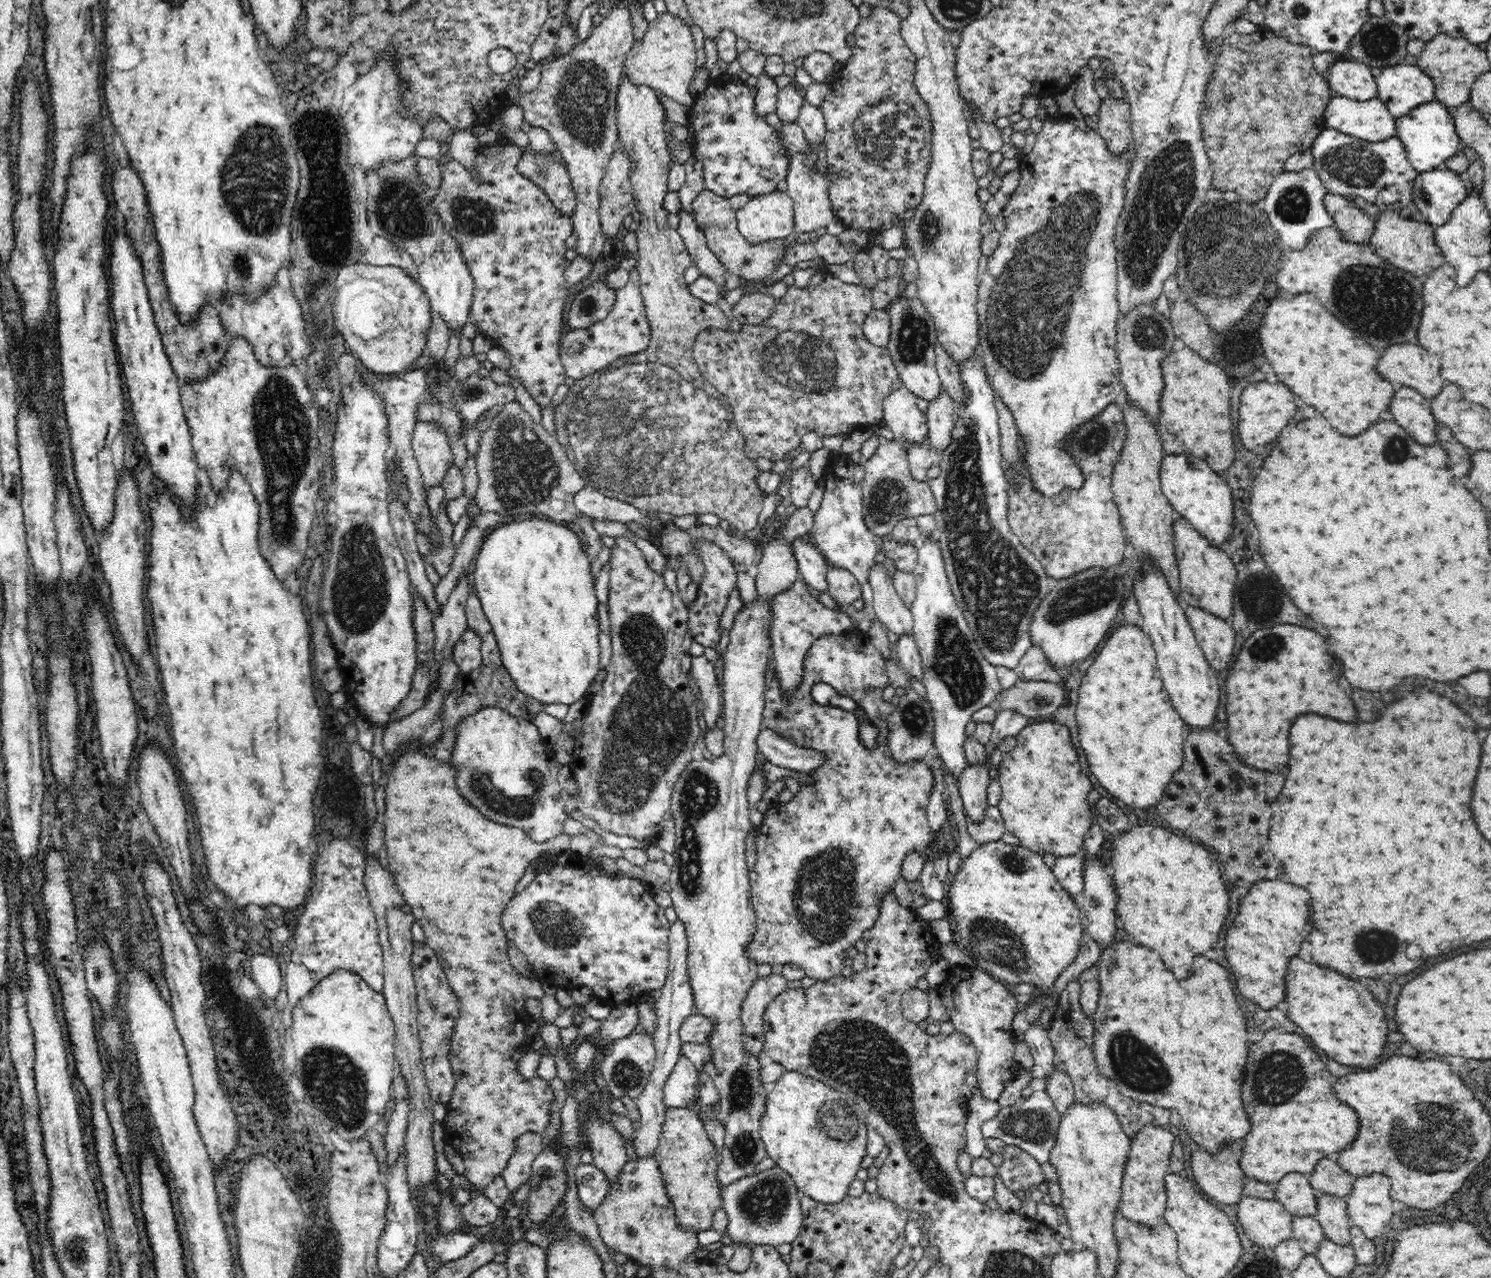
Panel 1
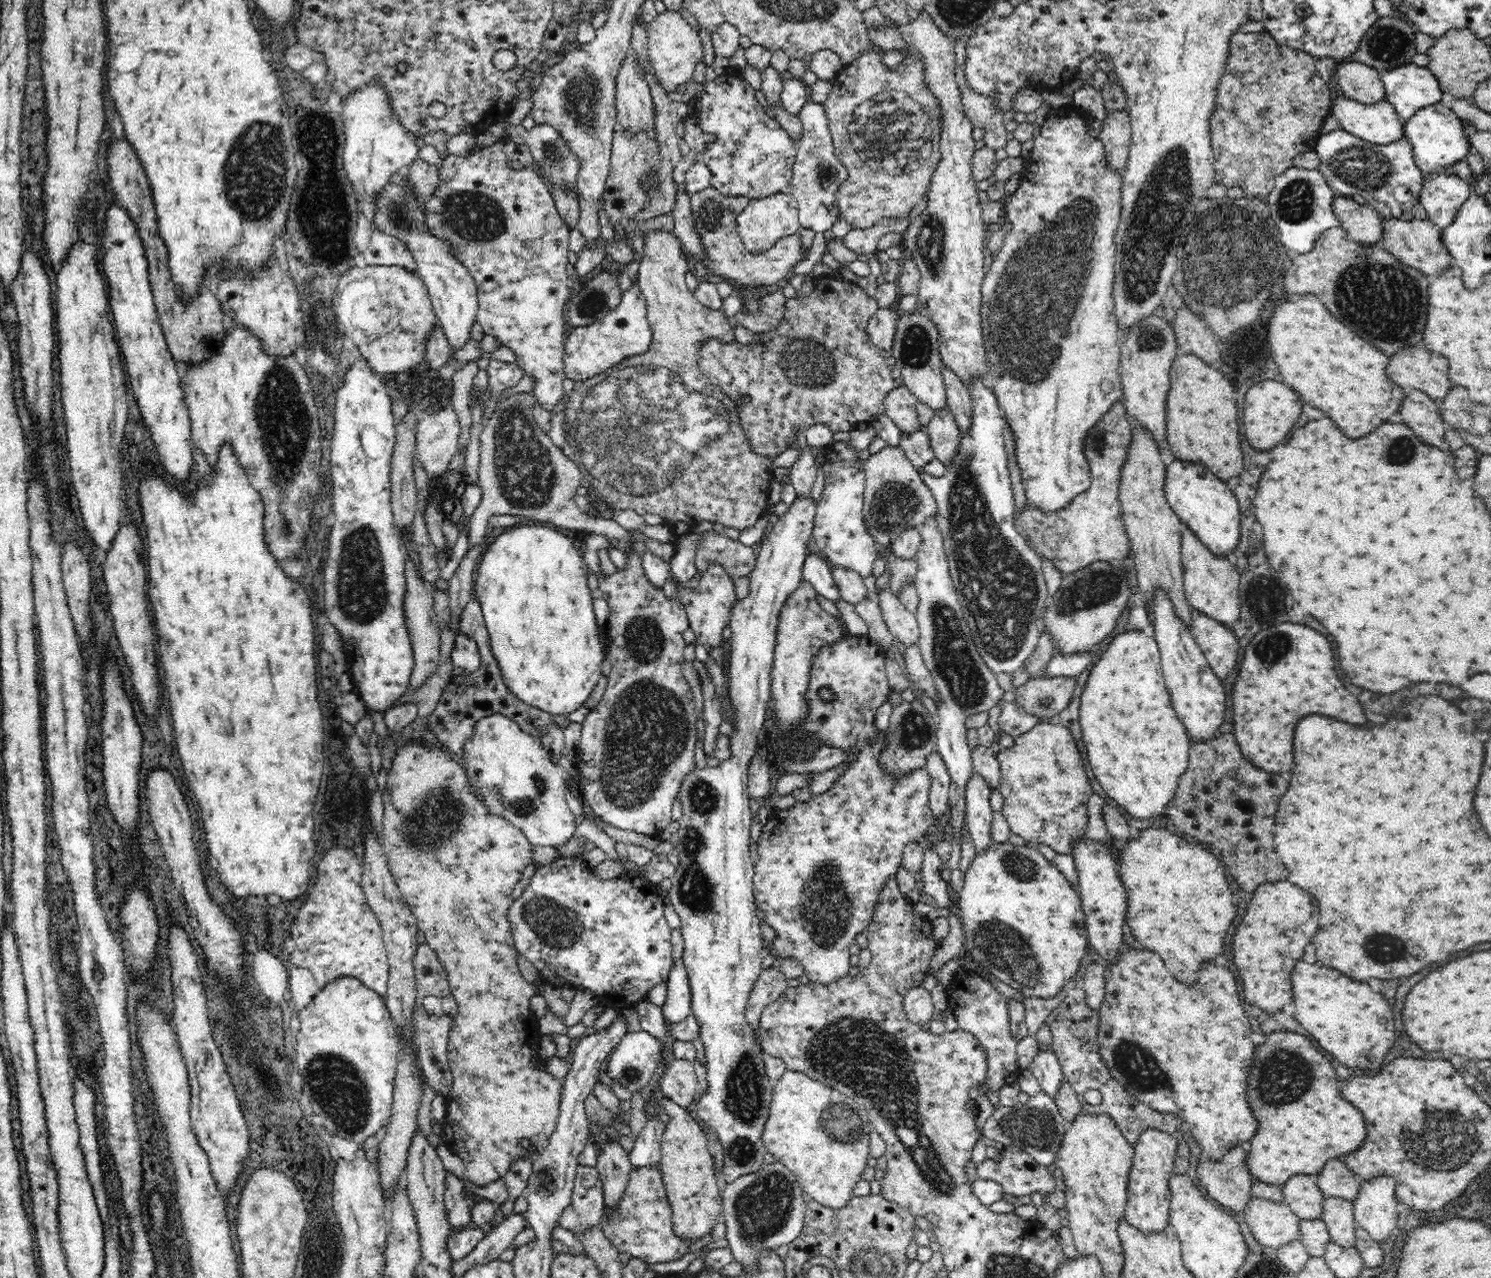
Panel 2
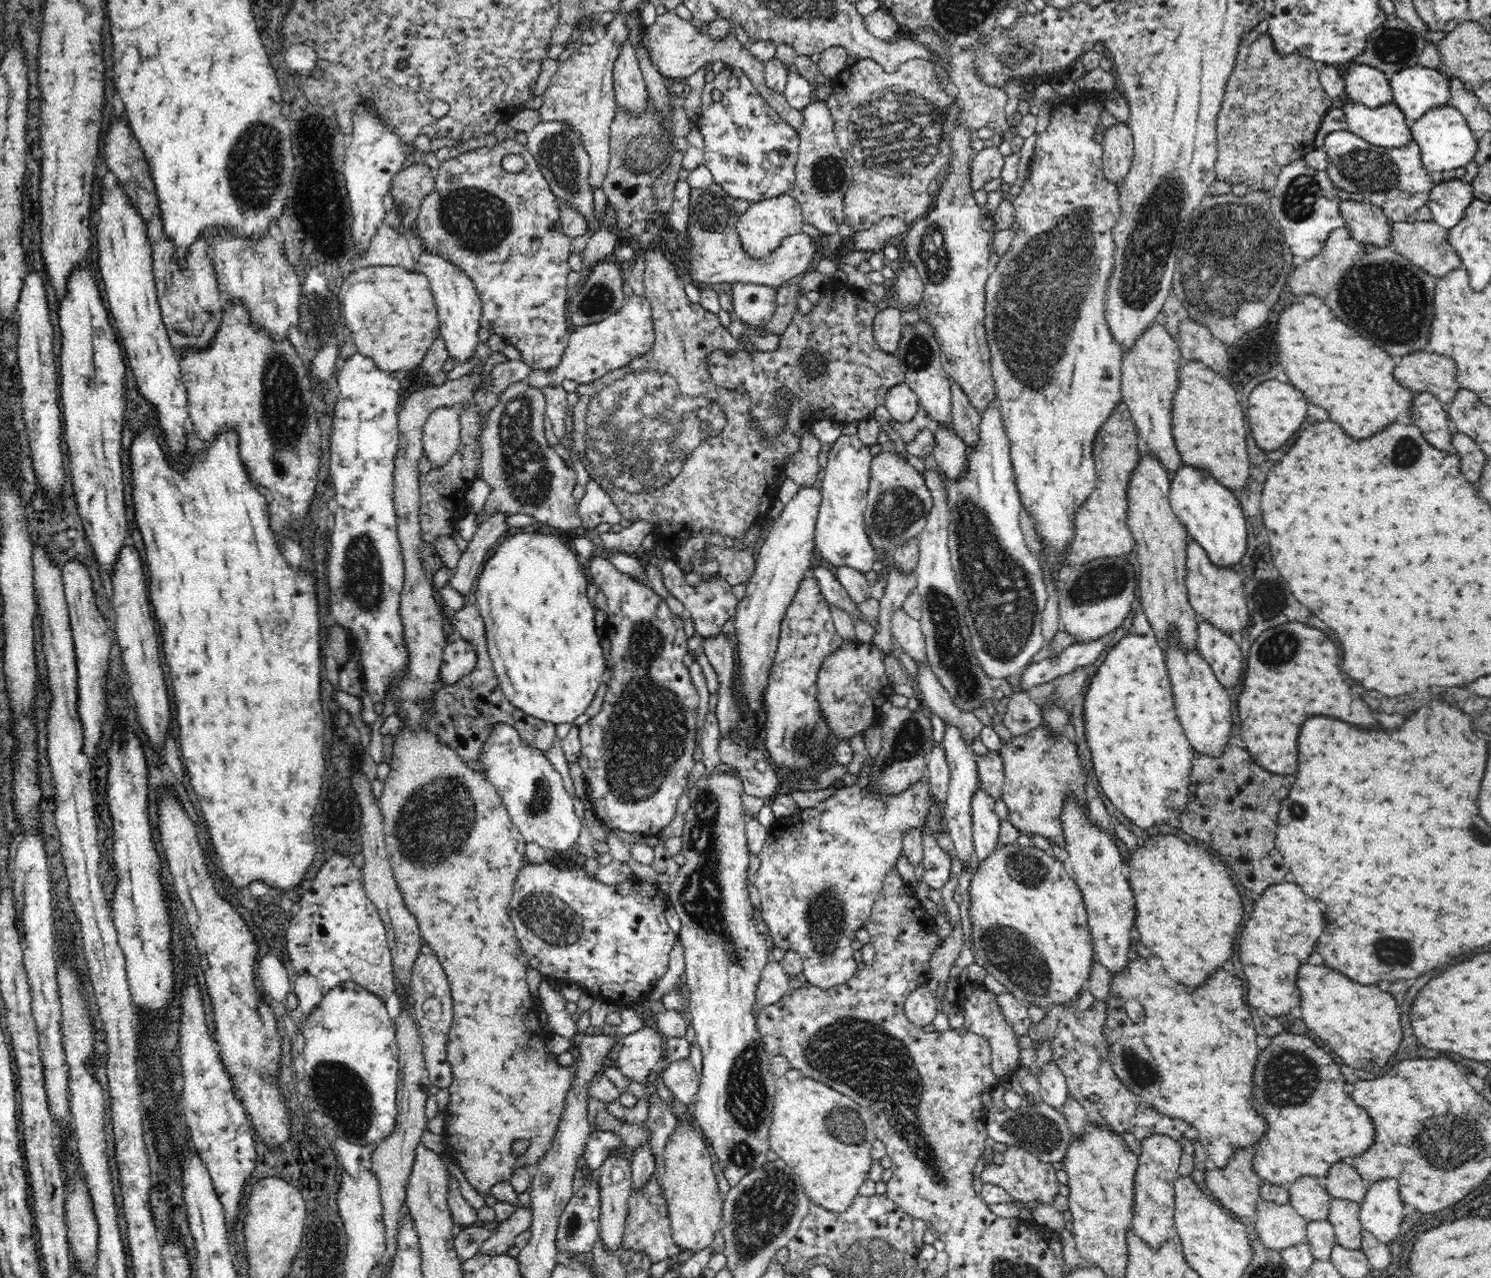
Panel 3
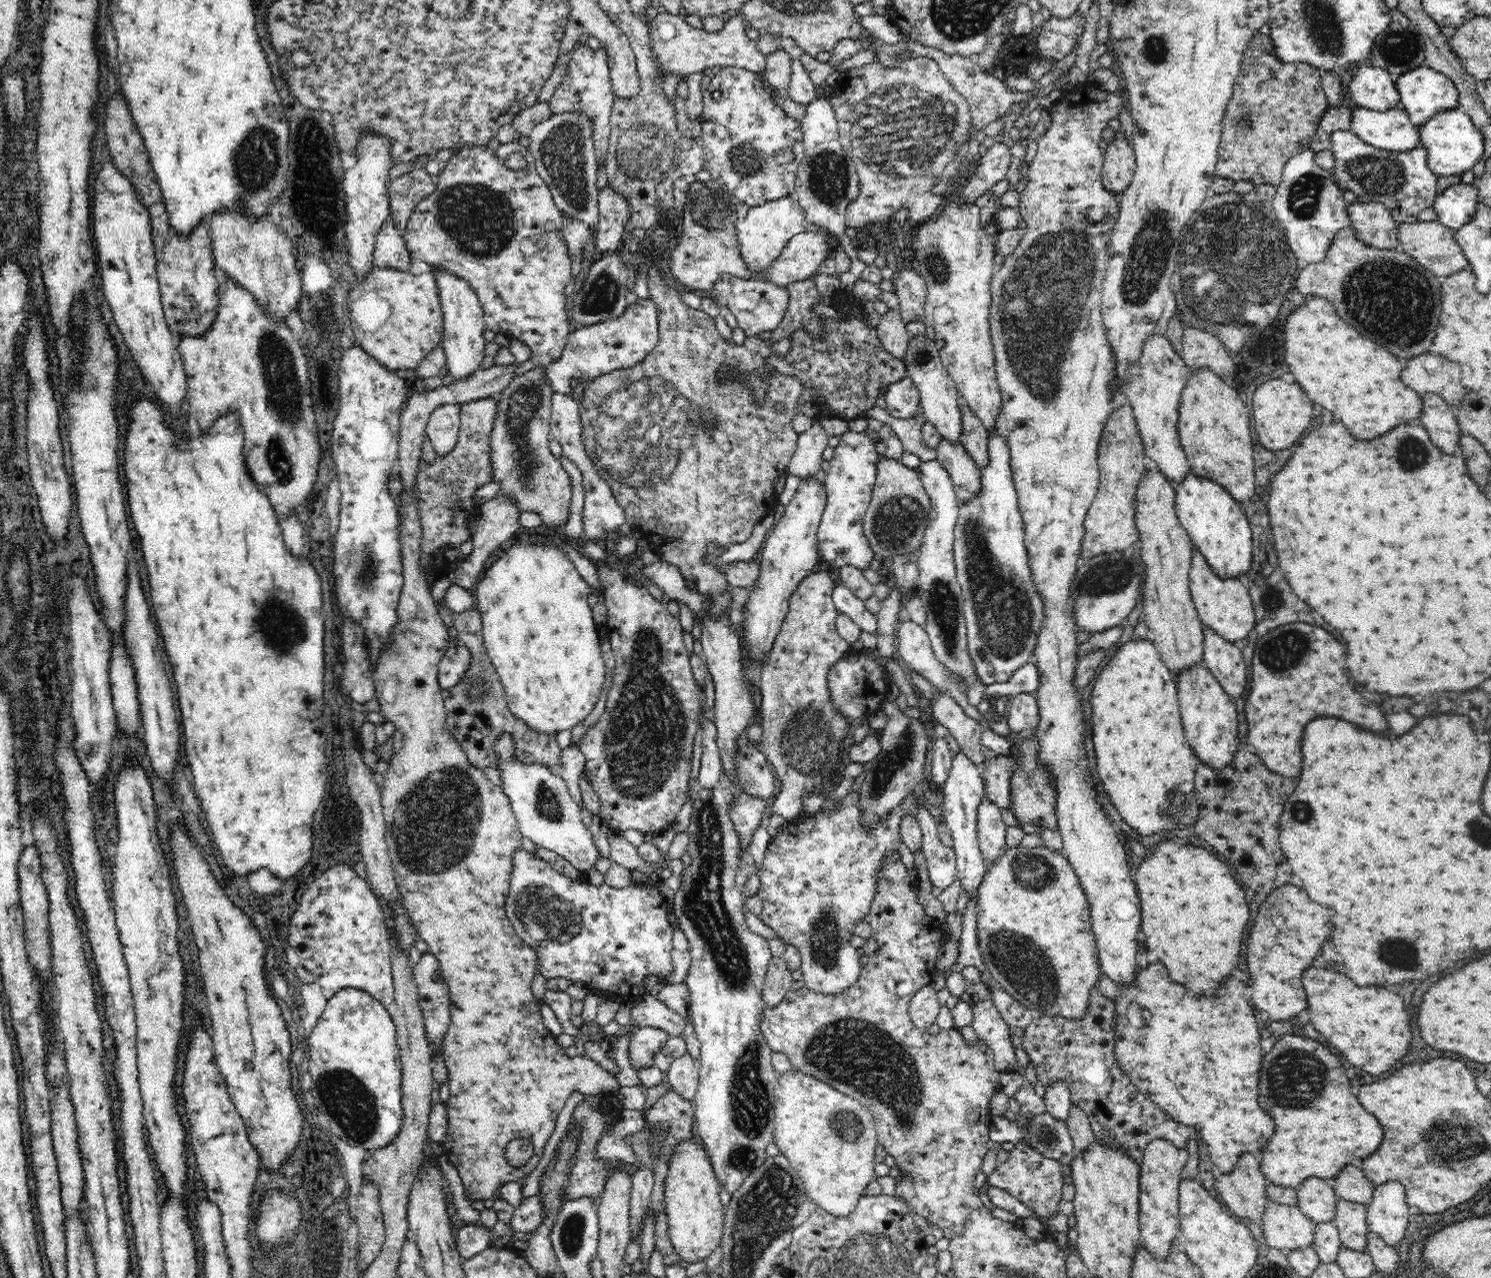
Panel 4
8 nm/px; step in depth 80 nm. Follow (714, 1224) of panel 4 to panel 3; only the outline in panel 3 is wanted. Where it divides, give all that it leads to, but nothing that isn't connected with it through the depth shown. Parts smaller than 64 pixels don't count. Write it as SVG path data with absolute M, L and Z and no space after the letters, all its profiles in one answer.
M682 1132L678 1142L668 1142L663 1151L664 1178L658 1181L667 1201L671 1234L682 1251L700 1252L712 1244L723 1224L723 1203L712 1172L712 1152L696 1132Z

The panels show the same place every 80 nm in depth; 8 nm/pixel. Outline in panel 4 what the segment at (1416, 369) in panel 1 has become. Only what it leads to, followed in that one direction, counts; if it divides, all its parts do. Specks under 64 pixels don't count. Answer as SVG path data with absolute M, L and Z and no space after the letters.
M1422 354L1406 362L1402 380L1406 386L1420 395L1436 393L1455 408L1462 404L1466 388L1460 382L1462 370L1456 362L1450 362L1438 354Z

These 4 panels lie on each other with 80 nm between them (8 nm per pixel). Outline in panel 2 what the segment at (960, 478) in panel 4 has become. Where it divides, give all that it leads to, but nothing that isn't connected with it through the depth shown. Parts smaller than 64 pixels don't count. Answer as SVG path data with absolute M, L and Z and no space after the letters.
M949 405L942 406L942 410L936 410L927 428L922 430L930 437L930 446L934 456L945 465L950 463L950 458L954 458L954 452L958 450L961 432Z

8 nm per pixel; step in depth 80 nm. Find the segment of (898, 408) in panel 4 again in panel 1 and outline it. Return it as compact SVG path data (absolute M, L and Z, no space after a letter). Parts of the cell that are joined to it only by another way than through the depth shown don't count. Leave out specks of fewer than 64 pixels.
M902 386L892 394L889 394L885 398L883 405L883 419L886 425L891 428L894 438L902 444L905 444L905 446L908 446L910 443L928 441L927 417L918 409L916 401L917 396Z

